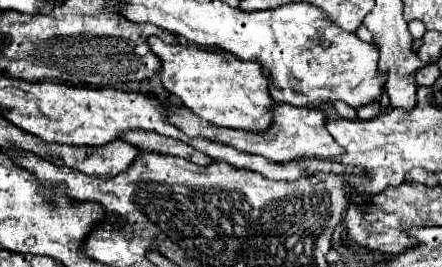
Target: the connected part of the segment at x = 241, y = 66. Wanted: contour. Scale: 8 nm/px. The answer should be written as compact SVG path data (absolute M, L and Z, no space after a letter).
M150 37L148 45L156 51L162 63L160 75L164 87L176 95L200 119L232 129L266 131L272 123L272 97L268 93L268 79L262 65L256 61L242 61L222 49L202 49L198 45L168 45L158 37Z

